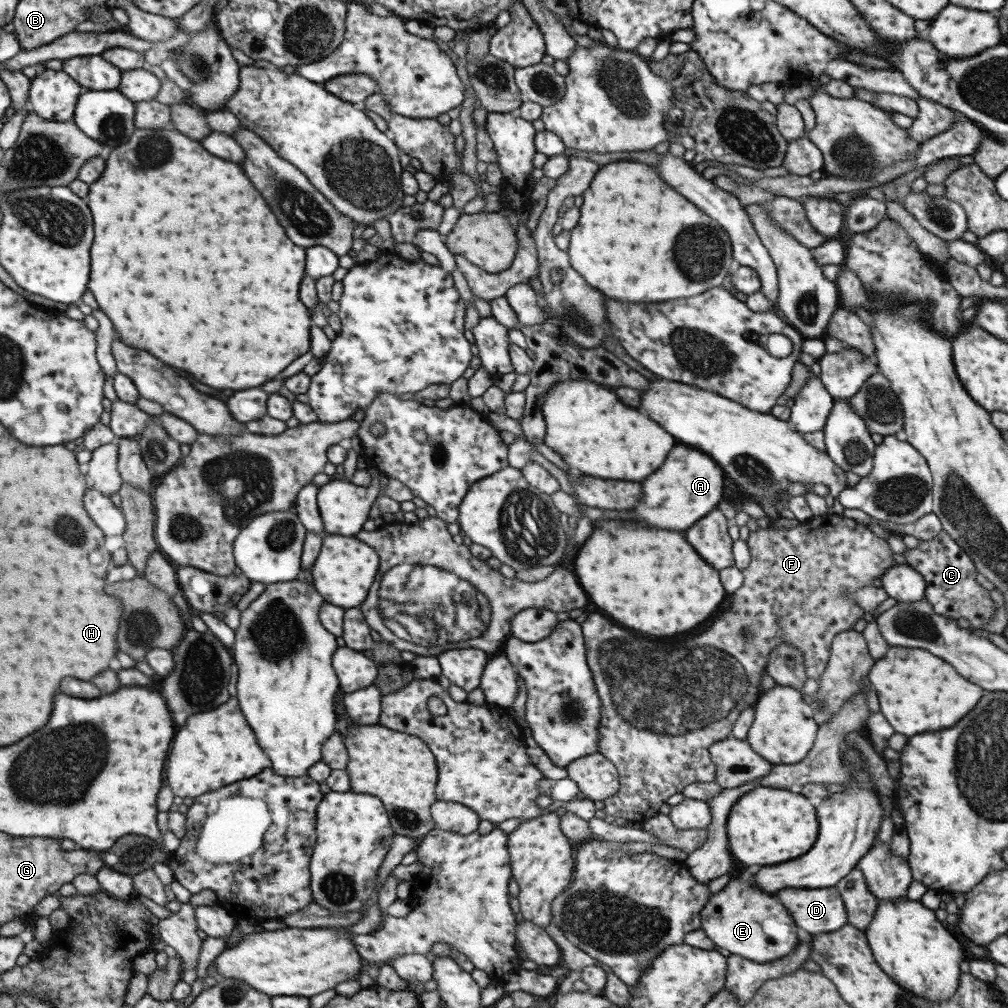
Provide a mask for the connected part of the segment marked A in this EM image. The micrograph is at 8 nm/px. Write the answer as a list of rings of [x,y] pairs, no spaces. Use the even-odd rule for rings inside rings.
[[[676,444],[670,450],[666,462],[650,474],[644,482],[644,496],[636,506],[636,522],[644,526],[656,526],[664,530],[686,530],[711,510],[718,508],[724,496],[725,472],[706,453],[694,447]]]

